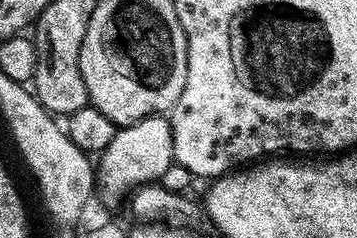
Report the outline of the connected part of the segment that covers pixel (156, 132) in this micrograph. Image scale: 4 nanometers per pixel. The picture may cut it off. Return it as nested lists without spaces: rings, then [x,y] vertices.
[[[165,115],[149,116],[135,124],[119,127],[112,142],[96,160],[96,188],[108,207],[114,208],[125,201],[134,189],[144,184],[161,181],[162,175],[174,164],[172,130]]]

